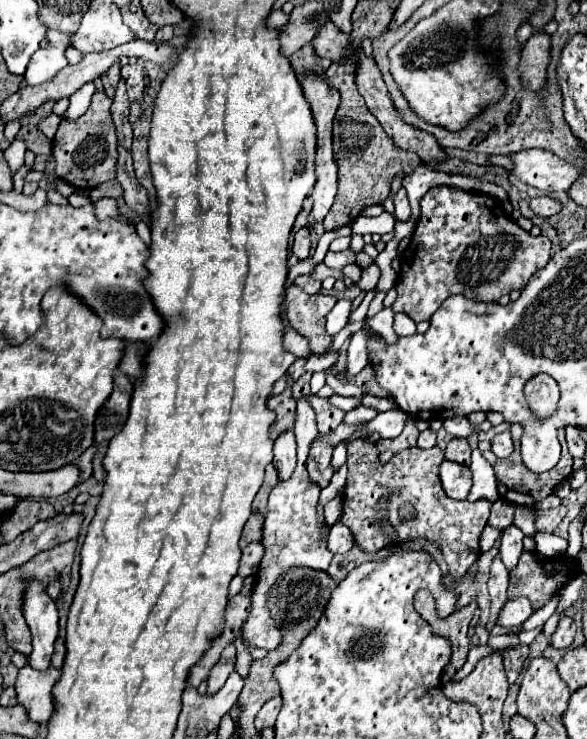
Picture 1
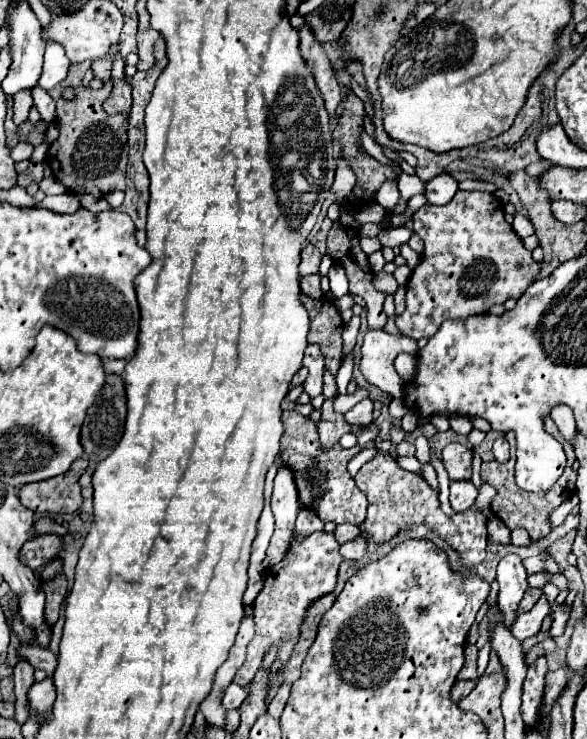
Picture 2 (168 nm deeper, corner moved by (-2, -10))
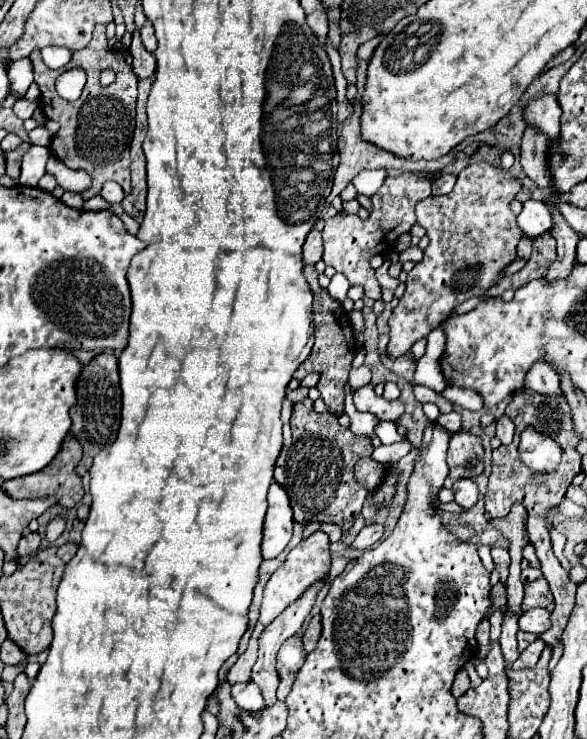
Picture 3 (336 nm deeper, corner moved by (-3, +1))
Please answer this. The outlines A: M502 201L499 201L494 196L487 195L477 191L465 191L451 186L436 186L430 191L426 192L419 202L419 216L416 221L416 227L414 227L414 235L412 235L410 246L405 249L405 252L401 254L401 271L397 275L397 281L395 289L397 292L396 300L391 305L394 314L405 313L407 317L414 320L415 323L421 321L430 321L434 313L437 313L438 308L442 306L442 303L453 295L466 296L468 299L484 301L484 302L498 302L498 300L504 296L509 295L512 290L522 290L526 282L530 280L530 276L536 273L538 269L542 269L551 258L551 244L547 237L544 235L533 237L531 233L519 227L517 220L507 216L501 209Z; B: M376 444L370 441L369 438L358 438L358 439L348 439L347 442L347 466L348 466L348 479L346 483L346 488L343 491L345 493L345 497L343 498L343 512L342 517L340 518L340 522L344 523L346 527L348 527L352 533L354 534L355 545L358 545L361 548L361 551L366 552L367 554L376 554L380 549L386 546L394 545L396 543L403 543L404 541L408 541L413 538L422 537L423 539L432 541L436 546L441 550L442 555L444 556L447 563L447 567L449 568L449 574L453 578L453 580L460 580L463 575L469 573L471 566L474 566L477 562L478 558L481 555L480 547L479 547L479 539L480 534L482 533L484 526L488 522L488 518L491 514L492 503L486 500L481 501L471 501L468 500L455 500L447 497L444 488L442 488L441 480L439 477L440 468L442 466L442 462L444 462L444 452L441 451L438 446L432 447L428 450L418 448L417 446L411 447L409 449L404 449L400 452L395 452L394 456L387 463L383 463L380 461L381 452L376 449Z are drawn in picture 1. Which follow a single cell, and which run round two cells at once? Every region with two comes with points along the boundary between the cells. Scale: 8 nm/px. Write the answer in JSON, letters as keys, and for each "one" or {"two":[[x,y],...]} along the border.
{"A":"one","B":"one"}

